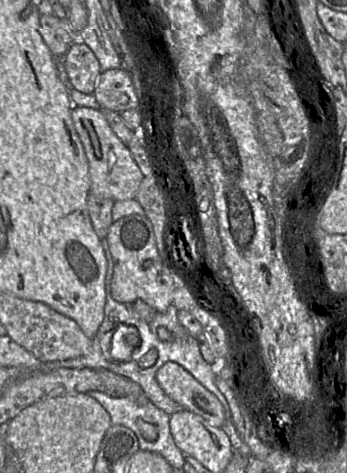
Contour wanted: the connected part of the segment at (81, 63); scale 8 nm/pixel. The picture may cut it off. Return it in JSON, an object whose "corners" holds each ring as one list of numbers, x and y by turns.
{"corners":[[75,41,62,58,69,87,84,94,93,93,102,72,93,51,83,42]]}

